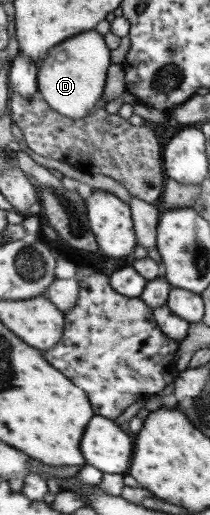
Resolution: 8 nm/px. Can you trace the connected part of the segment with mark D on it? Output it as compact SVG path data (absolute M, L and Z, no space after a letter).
M95 30L81 32L56 47L49 48L36 68L36 87L41 99L61 116L80 119L89 115L95 110L95 103L103 94L107 70L112 64L109 55L104 38Z

